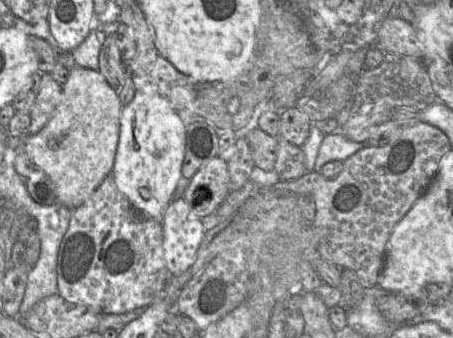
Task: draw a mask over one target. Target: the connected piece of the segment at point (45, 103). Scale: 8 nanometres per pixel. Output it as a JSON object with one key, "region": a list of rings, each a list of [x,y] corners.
{"region":[[[42,73],[40,88],[30,111],[29,134],[38,133],[50,120],[61,99],[62,85],[48,73]]]}

